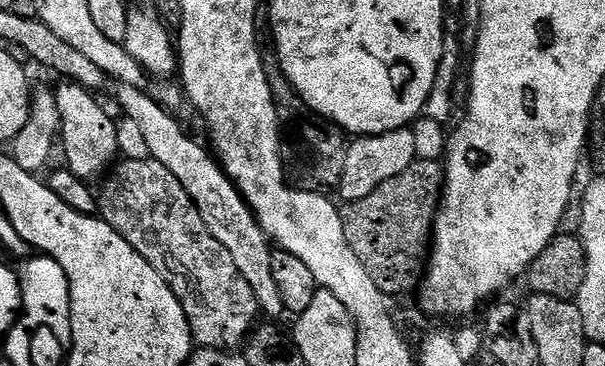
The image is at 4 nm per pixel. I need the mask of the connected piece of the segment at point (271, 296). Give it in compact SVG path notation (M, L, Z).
M128 84L117 88L117 100L124 111L124 117L140 127L144 133L145 143L150 152L150 159L159 161L185 187L192 202L197 206L201 220L209 229L209 234L229 250L233 262L252 287L258 300L260 311L269 318L284 315L286 308L281 302L277 282L273 279L272 254L273 246L263 228L256 222L255 216L248 207L238 188L228 179L216 159L211 158L206 150L195 142L157 100L144 89L137 89Z

